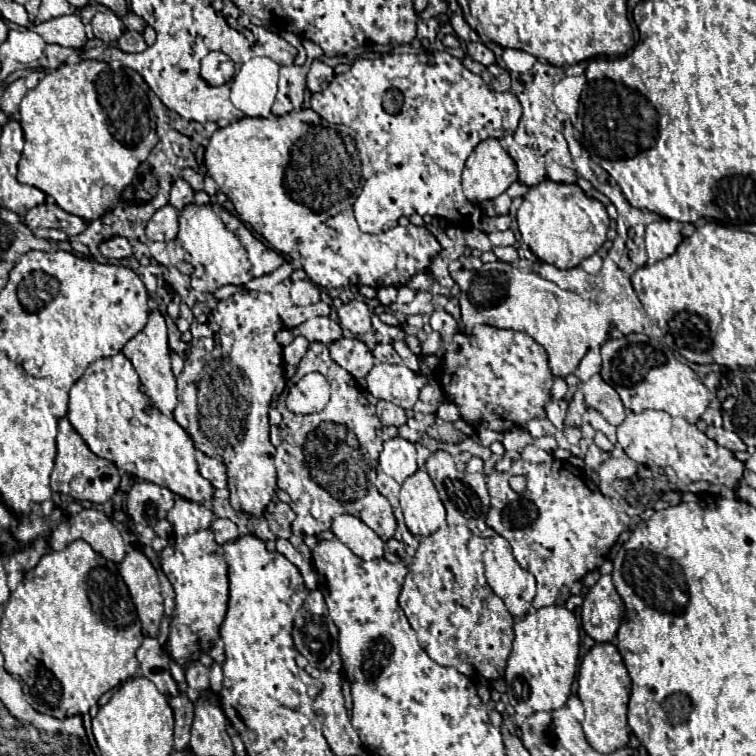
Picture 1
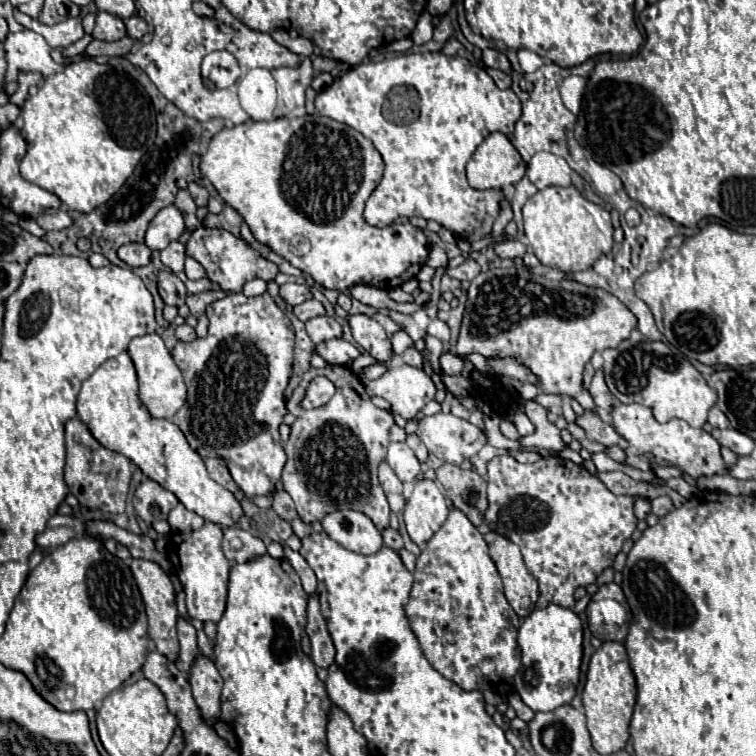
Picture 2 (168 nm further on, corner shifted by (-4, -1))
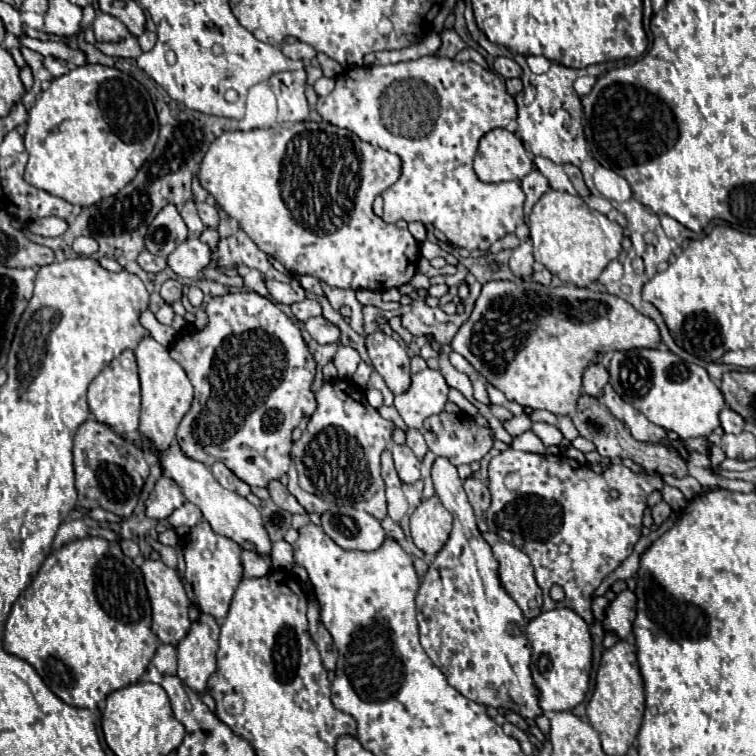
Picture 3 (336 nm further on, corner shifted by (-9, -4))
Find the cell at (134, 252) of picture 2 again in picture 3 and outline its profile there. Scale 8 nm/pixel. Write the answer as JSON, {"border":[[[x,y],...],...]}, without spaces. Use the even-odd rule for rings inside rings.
{"border":[[[143,250],[137,258],[139,266],[145,270],[145,272],[161,272],[167,268],[167,260],[163,256],[157,256],[157,254],[151,254],[147,250]]]}

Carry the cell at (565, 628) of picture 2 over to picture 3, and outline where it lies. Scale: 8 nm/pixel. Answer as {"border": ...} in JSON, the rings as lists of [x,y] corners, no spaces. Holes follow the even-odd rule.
{"border":[[[555,608],[527,624],[527,638],[531,644],[531,672],[539,688],[539,706],[545,712],[573,710],[583,702],[589,688],[593,644],[588,624],[569,608]]]}

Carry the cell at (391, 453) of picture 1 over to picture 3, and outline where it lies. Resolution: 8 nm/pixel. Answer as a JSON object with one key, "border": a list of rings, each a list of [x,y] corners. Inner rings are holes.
{"border":[[[393,444],[391,446],[391,452],[393,452],[393,460],[395,460],[395,468],[397,468],[397,474],[401,478],[401,482],[417,482],[419,480],[419,466],[421,462],[415,458],[413,450],[409,446],[397,446]]]}

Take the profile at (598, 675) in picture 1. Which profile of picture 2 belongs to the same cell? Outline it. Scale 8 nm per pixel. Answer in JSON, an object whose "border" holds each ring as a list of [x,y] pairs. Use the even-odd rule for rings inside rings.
{"border":[[[602,643],[600,649],[594,651],[586,675],[586,685],[582,691],[582,703],[586,709],[588,731],[592,735],[592,745],[600,755],[610,755],[622,751],[628,741],[630,717],[636,703],[636,681],[632,669],[628,665],[628,655],[622,643]]]}

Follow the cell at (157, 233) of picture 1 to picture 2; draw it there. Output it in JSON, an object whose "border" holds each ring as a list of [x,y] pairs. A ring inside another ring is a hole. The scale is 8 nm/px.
{"border":[[[168,205],[162,211],[158,211],[156,217],[150,221],[150,227],[146,231],[146,245],[150,249],[162,251],[168,243],[176,241],[184,231],[186,225],[182,213],[174,205]]]}

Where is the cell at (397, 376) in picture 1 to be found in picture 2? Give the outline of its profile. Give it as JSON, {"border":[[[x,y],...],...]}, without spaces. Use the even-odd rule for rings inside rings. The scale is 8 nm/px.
{"border":[[[395,355],[391,362],[380,379],[366,385],[366,391],[384,397],[392,405],[392,411],[404,419],[414,419],[416,413],[434,399],[436,387],[422,369],[405,364],[401,356]]]}

